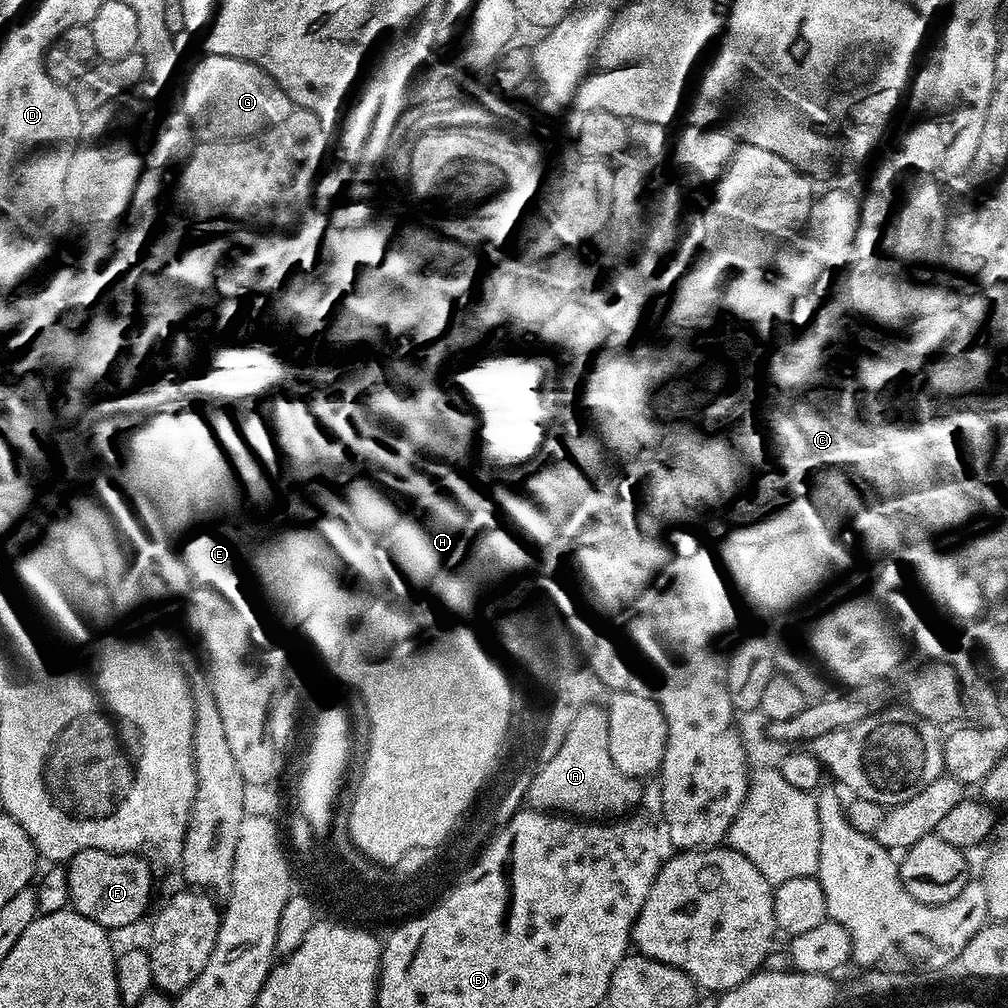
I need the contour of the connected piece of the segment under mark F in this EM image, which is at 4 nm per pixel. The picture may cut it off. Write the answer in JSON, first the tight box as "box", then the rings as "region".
{"box":[66,848,152,930],"region":[[[97,848],[74,853],[66,864],[71,911],[109,930],[134,923],[152,900],[152,868],[143,859],[143,855],[135,852],[107,852]]]}

